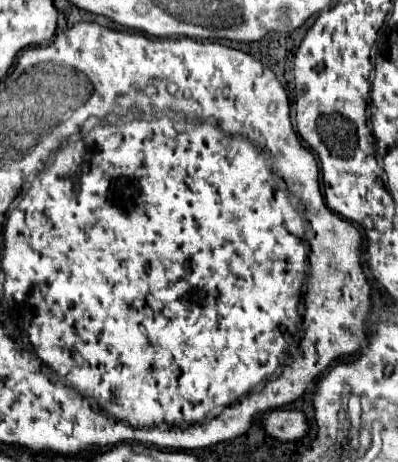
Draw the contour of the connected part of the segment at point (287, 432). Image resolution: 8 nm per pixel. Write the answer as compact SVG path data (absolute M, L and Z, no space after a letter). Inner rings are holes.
M273 410L263 416L263 424L265 432L281 442L301 440L311 430L307 416L299 410Z

